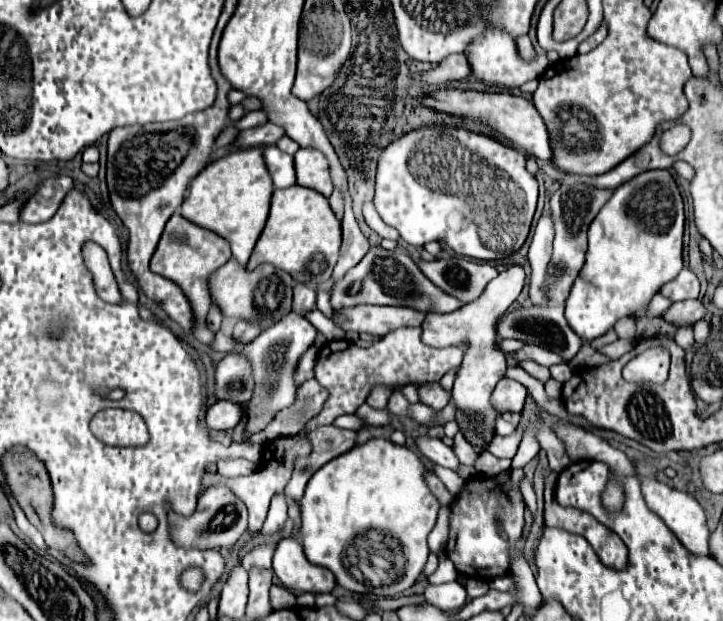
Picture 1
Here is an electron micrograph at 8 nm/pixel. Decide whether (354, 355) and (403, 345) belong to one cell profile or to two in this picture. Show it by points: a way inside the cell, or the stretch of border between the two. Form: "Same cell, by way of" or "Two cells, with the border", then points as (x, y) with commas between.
Same cell, by way of (384, 354), (388, 344)

